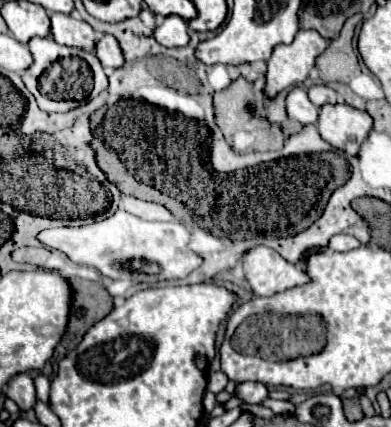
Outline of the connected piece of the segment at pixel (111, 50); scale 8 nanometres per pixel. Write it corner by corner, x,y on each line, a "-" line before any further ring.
102,35
96,41
96,57
104,67
120,67
122,65
122,51
118,41
112,35

